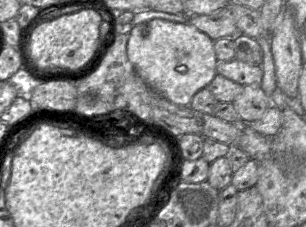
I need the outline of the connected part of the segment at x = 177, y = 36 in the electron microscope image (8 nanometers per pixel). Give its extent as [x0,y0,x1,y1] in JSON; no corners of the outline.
[126,19,217,106]

